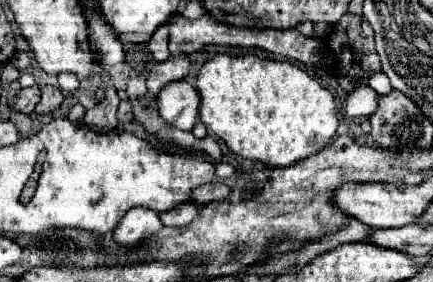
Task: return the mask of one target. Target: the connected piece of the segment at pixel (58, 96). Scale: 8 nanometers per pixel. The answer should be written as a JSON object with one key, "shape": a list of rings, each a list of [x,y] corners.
{"shape":[[[44,85],[42,87],[42,99],[36,107],[36,115],[48,115],[52,111],[56,111],[64,101],[64,95],[60,89],[56,87],[50,87],[50,85]]]}

